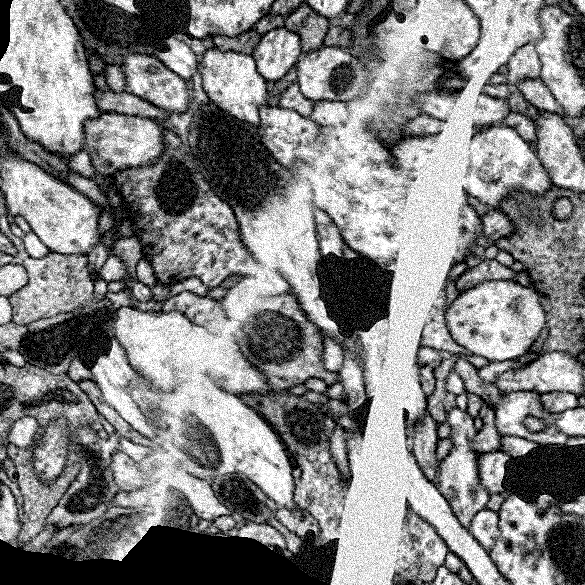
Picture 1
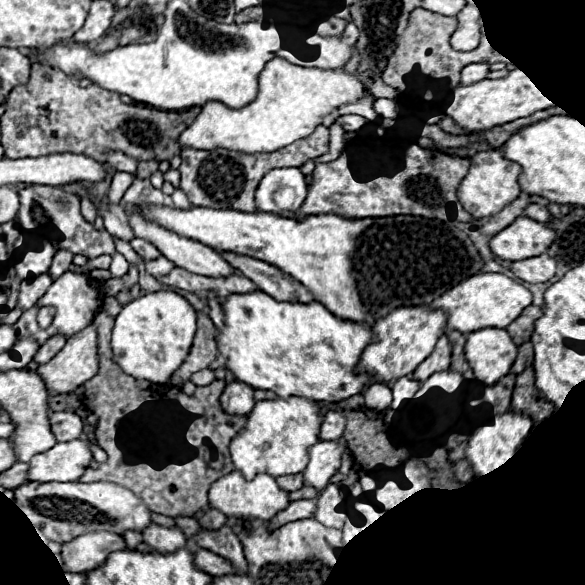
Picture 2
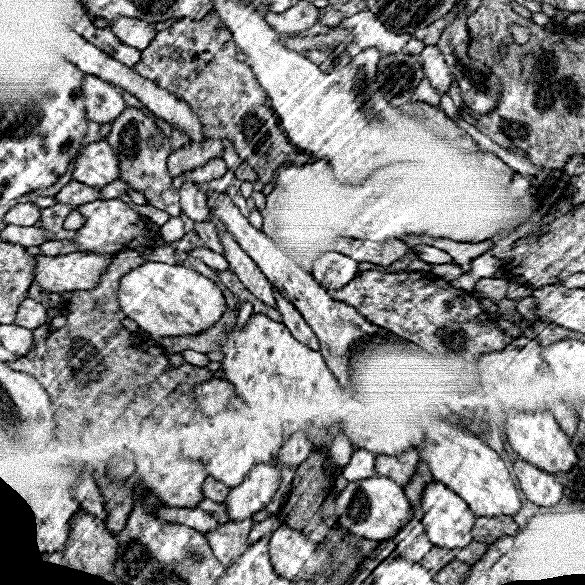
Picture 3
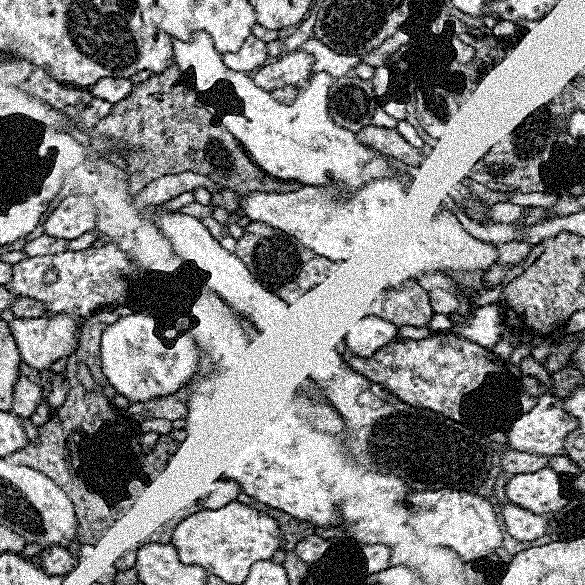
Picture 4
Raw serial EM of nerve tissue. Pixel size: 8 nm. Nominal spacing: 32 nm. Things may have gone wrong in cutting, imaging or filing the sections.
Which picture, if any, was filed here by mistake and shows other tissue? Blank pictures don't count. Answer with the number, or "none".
none

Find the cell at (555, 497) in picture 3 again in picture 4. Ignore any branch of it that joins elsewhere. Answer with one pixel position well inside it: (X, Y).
(524, 526)

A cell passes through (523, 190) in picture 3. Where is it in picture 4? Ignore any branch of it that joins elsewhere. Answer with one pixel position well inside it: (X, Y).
(502, 213)

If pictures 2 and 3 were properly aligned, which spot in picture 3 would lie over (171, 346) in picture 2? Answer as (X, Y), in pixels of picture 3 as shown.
(186, 319)

